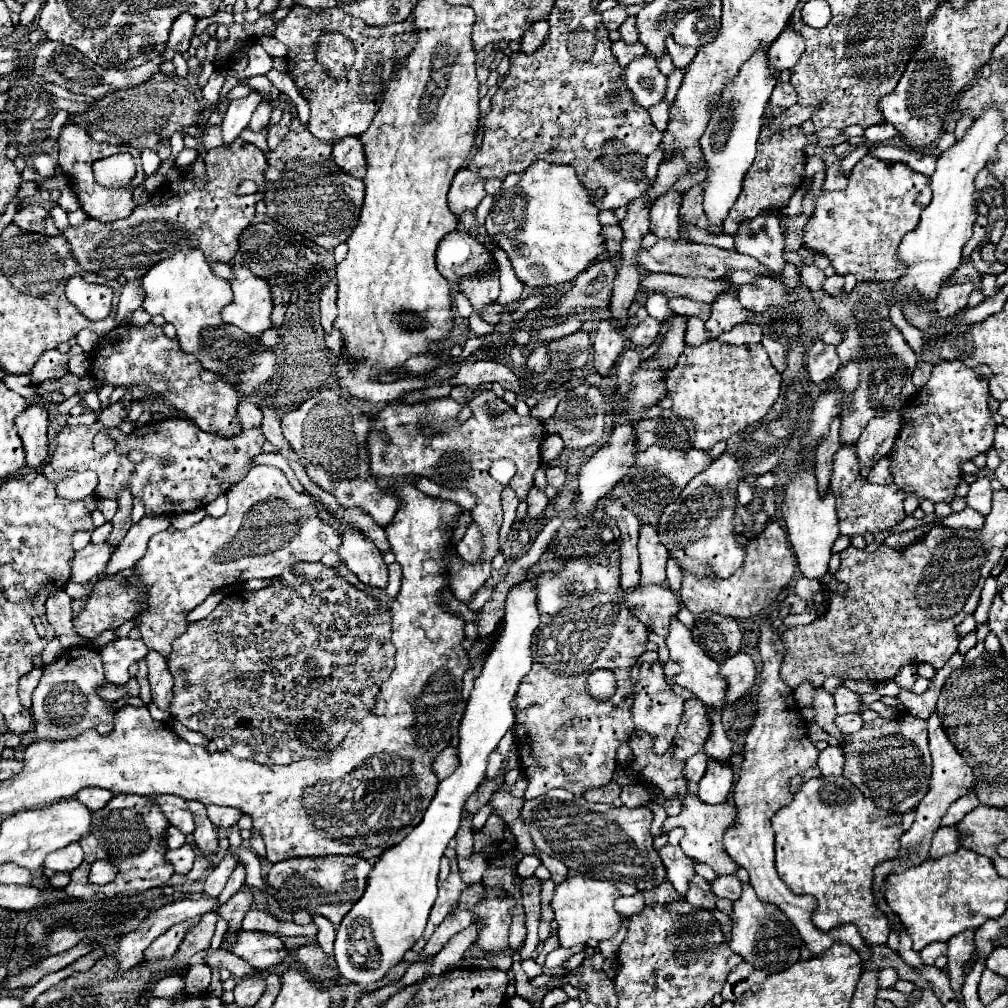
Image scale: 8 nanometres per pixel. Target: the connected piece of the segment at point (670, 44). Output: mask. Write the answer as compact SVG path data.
M667 36L665 46L667 46L667 52L669 52L671 58L673 58L675 68L687 68L687 66L691 64L691 60L695 58L695 54L697 54L695 48L687 48L687 46L675 44L675 40L673 40L671 36Z

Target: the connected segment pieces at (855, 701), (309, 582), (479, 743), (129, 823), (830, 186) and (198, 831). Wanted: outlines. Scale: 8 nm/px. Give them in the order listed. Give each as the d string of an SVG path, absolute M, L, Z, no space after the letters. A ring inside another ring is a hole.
M845 686L837 688L837 692L835 692L835 706L837 706L839 714L849 714L849 712L859 712L861 714L861 712L867 710L865 704L861 702L861 696L851 692Z
M299 562L291 564L291 568L285 568L281 576L277 576L269 586L257 592L227 596L205 620L189 624L187 632L173 642L173 652L167 660L169 672L175 680L171 714L183 726L201 732L209 740L221 736L227 744L227 750L241 760L253 760L257 764L289 764L303 758L321 758L329 748L339 744L355 724L371 718L379 688L393 670L393 660L395 646L391 644L391 612L387 608L381 608L373 596L347 582L335 568L323 566L321 562Z
M529 576L525 582L511 588L507 598L505 598L503 630L501 630L499 638L495 640L495 644L493 644L493 648L491 648L491 652L489 652L489 656L483 664L481 676L475 680L475 688L471 692L463 722L459 726L459 736L461 736L459 760L461 762L459 762L457 770L449 778L439 782L437 794L431 800L421 824L417 828L413 828L413 832L401 844L383 852L381 860L375 864L375 868L369 876L367 890L365 890L363 898L347 912L347 916L343 918L343 922L337 930L335 962L337 962L337 968L339 968L341 976L351 984L369 986L369 984L381 980L395 964L399 964L403 960L405 952L413 948L413 944L421 938L421 934L425 930L429 910L431 910L431 906L437 898L439 860L441 860L449 840L457 834L459 822L461 822L461 808L467 802L467 798L477 790L477 786L483 782L485 768L487 768L487 756L497 748L499 740L515 724L515 716L513 716L513 710L511 710L511 700L517 694L519 682L531 670L531 642L533 642L533 634L535 634L537 626L541 624L539 622L539 612L537 612L537 592L535 592L535 580L533 578L535 576Z
M117 794L105 808L93 812L93 826L91 834L81 838L81 848L85 852L85 862L71 872L71 884L65 888L67 894L89 900L89 902L99 902L99 900L109 900L113 896L133 896L141 894L149 888L157 888L165 884L175 870L171 864L167 864L165 856L165 832L169 828L169 820L163 816L159 806L155 804L153 798L147 796L131 796L131 794ZM97 860L111 860L115 866L119 866L119 874L115 882L109 882L105 886L95 886L87 882L91 864Z
M841 160L833 162L833 164L827 168L827 178L825 178L823 188L825 188L825 190L843 190L843 188L847 188L847 184L849 184L849 178L847 178L847 176L843 174L843 170L841 170Z
M191 800L187 804L189 804L189 810L195 818L193 840L195 840L197 848L203 854L215 854L219 850L219 836L217 836L217 830L215 830L215 826L211 824L211 820L207 816L207 808L201 802L195 802L195 800Z

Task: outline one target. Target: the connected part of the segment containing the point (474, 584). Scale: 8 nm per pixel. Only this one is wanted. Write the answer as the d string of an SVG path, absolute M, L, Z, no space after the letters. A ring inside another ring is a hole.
M483 390L479 392L477 398L471 400L469 408L473 410L473 414L465 422L457 422L461 408L463 406L449 396L411 406L401 402L389 404L373 416L367 450L369 450L369 472L377 480L415 474L415 476L425 476L441 486L467 488L469 492L475 494L477 506L473 508L473 518L483 534L483 546L485 546L483 560L467 564L457 556L451 560L451 570L449 570L449 586L453 596L467 604L473 598L473 594L491 576L491 560L497 554L497 538L503 522L503 510L501 510L503 484L495 482L489 476L489 466L493 460L511 458L517 464L517 474L511 478L509 486L517 492L519 500L525 500L529 490L533 488L533 474L541 464L539 452L541 452L541 442L545 438L545 430L543 424L537 422L533 416L525 418L519 416L505 400L499 400L491 390ZM489 408L495 414L489 414ZM425 424L429 428L435 428L435 432L443 434L425 436L421 432Z

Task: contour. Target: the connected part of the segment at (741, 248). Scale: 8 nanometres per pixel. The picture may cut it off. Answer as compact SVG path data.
M761 212L755 220L747 220L733 234L735 250L757 258L771 272L779 274L785 266L783 260L783 232L775 212Z

